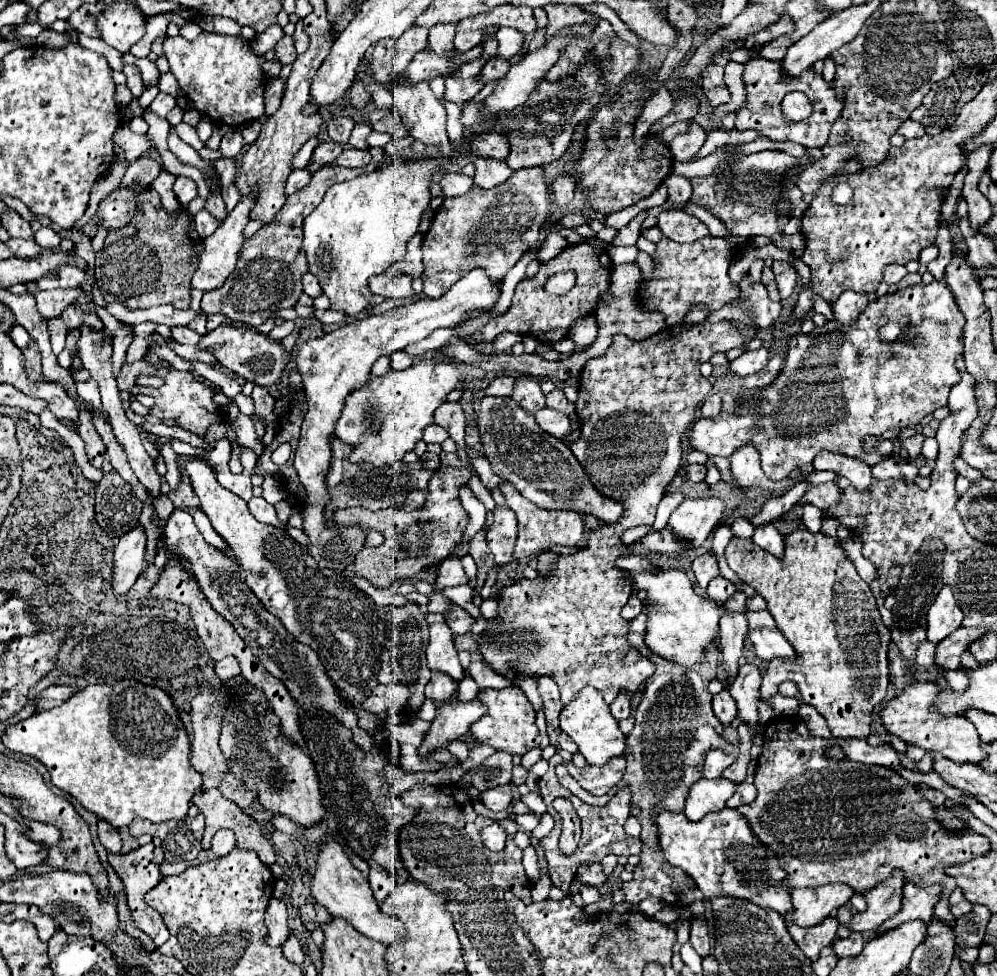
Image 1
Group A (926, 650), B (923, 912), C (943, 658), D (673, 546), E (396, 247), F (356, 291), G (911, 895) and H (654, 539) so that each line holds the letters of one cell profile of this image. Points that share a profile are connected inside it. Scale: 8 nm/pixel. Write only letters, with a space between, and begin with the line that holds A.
A
B G
C
D H
E F

